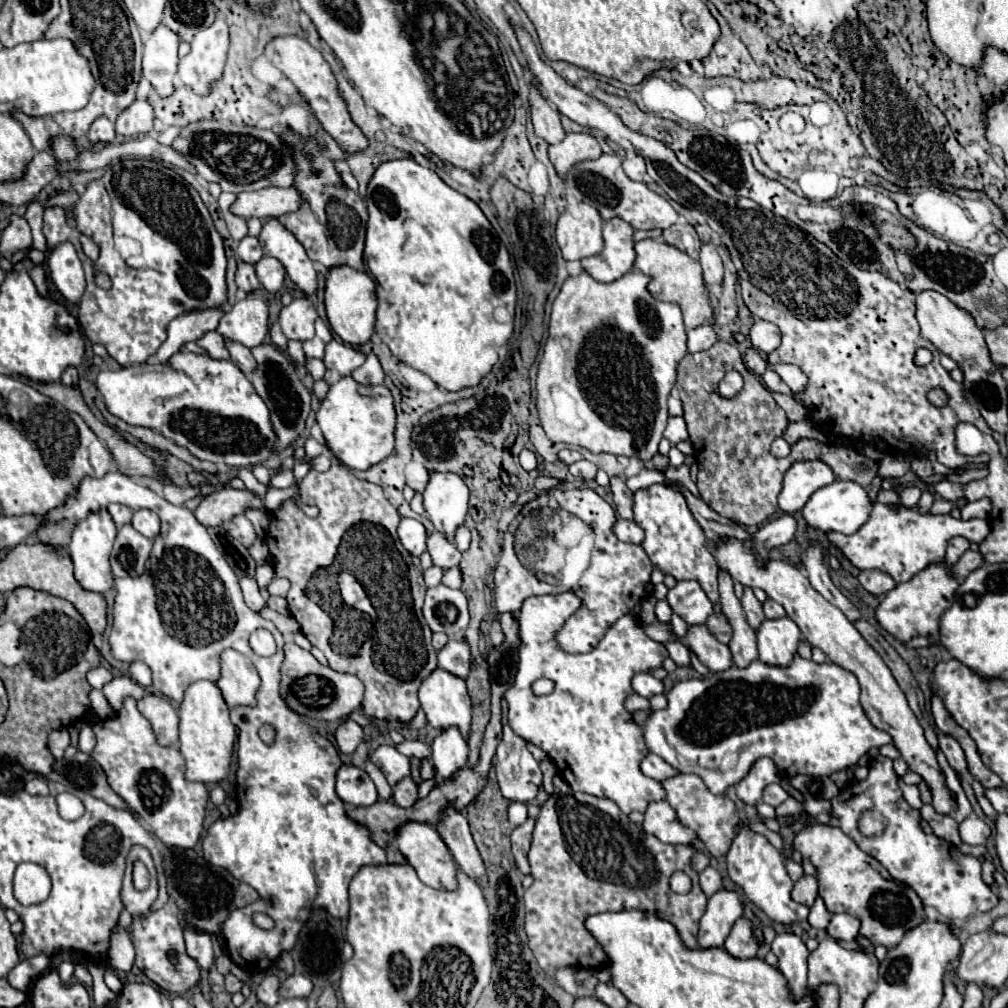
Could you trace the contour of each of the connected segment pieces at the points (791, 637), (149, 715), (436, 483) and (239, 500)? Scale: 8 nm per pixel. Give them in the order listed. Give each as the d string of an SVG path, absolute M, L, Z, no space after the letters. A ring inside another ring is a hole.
M789 616L763 620L757 630L759 658L767 664L787 666L791 662L791 656L797 652L799 638L801 630Z
M145 694L139 702L139 712L153 724L159 744L177 744L179 740L179 714L171 706L169 698L161 694Z
M431 472L423 498L433 526L445 532L447 538L453 538L455 528L463 524L467 514L469 488L463 478L453 472Z
M223 488L219 492L209 494L195 510L195 516L203 526L219 526L225 520L245 514L247 510L265 510L263 498L247 488Z

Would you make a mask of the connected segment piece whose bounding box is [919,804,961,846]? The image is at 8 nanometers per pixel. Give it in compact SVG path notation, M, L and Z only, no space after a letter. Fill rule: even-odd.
M925 804L921 810L921 818L933 828L933 834L937 838L943 838L955 846L961 844L961 838L959 838L959 830L957 830L957 822L951 818L951 816L941 816L933 810L931 804Z

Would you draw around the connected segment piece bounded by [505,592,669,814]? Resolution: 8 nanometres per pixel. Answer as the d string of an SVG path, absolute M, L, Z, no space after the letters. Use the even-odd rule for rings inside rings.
M563 592L555 596L531 596L523 602L523 608L519 612L519 624L521 624L521 640L523 648L519 650L519 670L515 676L513 688L507 690L505 698L509 702L509 724L511 728L529 740L531 744L537 744L543 748L555 762L561 778L571 786L575 792L585 792L597 798L609 798L613 800L625 814L631 814L633 810L645 812L647 806L655 800L665 800L667 792L661 782L651 780L641 772L641 760L649 754L645 740L643 740L643 726L639 726L633 720L633 714L625 708L625 700L635 694L631 688L631 678L637 672L651 672L655 668L663 666L663 660L669 656L667 648L663 644L653 642L643 628L639 626L635 616L623 616L615 622L615 626L609 630L609 634L603 638L601 644L589 654L569 654L565 652L555 634L563 628L565 620L571 618L581 606L581 598L573 592ZM539 678L549 678L555 682L555 688L547 696L537 696L531 686ZM559 750L567 750L569 758L559 758Z

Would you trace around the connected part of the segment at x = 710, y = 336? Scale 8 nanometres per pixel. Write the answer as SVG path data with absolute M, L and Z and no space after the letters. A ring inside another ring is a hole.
M703 324L703 326L693 328L691 334L687 332L687 350L689 350L691 354L711 348L715 342L717 342L717 332L715 332L713 326L709 326L709 324Z

